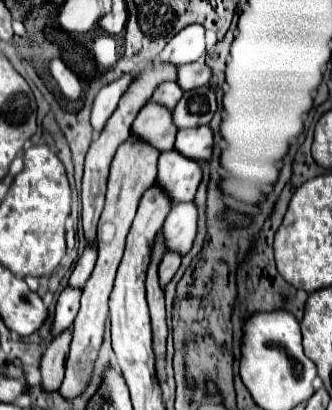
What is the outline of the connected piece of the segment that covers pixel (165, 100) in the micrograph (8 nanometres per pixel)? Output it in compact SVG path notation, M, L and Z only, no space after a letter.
M165 81L153 91L153 95L147 103L157 103L157 105L163 105L165 109L173 109L173 105L177 105L181 95L183 93L181 93L181 89L177 89L175 81Z

